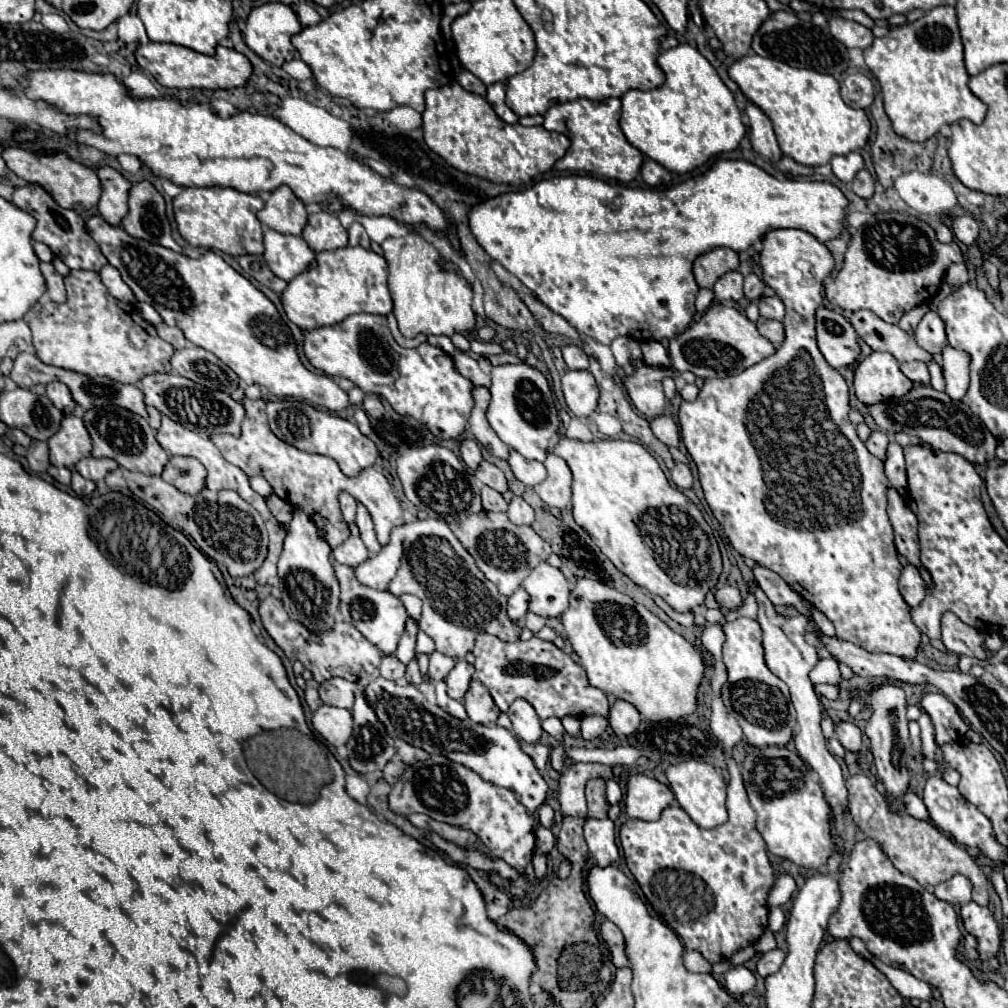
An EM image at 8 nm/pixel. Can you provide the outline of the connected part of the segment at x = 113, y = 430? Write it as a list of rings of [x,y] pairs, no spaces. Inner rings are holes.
[[[95,407],[85,413],[83,421],[93,439],[93,457],[109,457],[125,469],[141,471],[145,475],[161,475],[163,467],[169,461],[169,455],[159,447],[155,429],[151,429],[141,415],[135,415],[121,407]]]

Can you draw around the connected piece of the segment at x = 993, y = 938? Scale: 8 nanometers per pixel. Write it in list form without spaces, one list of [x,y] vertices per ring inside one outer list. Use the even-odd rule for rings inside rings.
[[[967,903],[961,905],[961,919],[967,933],[975,935],[979,941],[979,955],[981,961],[989,961],[999,953],[999,927],[989,911],[989,907]]]

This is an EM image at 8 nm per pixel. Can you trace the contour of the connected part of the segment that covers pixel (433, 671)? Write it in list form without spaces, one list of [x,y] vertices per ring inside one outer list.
[[[433,651],[429,655],[429,677],[433,681],[443,681],[447,677],[447,673],[453,669],[453,665],[455,665],[455,661],[451,657],[447,657],[439,651]]]

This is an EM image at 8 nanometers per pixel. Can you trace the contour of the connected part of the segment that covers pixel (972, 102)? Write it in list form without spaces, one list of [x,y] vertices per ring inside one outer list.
[[[935,7],[915,23],[889,29],[887,37],[873,39],[871,47],[863,51],[863,57],[881,85],[885,111],[895,133],[911,141],[927,141],[943,125],[959,119],[983,123],[987,105],[967,87],[969,73],[963,63],[955,7]]]

